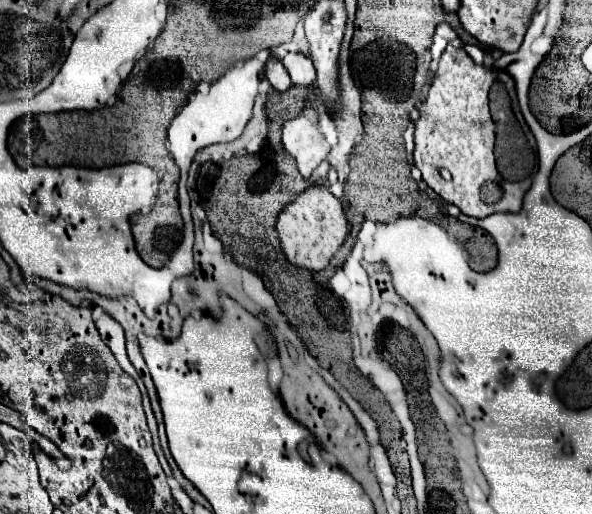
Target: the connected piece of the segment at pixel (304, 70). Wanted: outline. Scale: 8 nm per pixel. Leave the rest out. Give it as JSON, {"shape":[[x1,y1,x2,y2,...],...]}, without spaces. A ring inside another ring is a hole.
{"shape":[[287,53,283,65,289,71,293,85,311,85,315,81,315,69,309,57,301,53]]}

